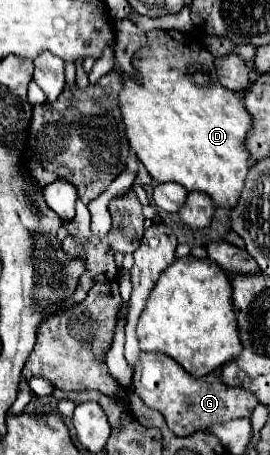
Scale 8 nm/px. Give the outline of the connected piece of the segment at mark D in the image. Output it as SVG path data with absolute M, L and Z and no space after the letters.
M151 30L147 36L149 46L139 48L133 56L133 66L141 74L141 82L135 82L127 74L119 94L119 108L131 148L155 182L179 182L189 192L199 190L209 194L215 208L235 208L253 164L253 158L245 148L245 138L251 130L251 114L235 92L219 84L211 52L207 52L191 34L179 30Z

